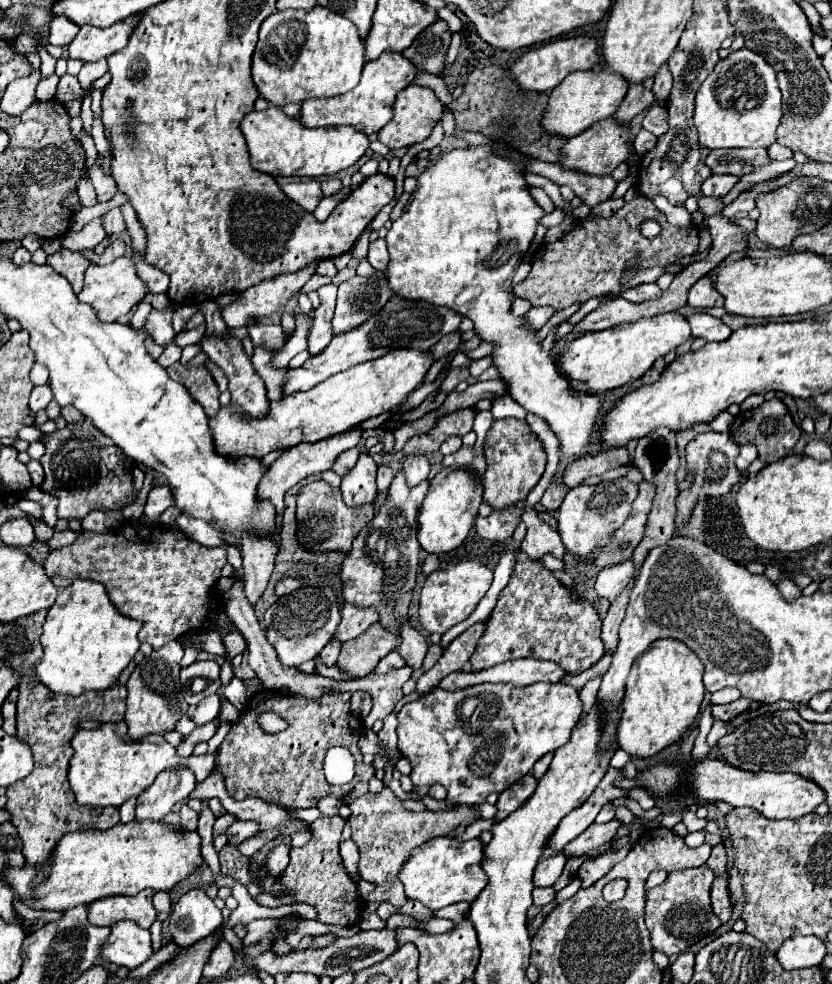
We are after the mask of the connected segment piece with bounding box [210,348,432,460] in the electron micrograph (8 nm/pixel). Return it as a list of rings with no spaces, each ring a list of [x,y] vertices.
[[[404,348],[388,352],[380,360],[370,360],[338,372],[306,392],[292,392],[282,396],[280,402],[270,402],[270,412],[264,418],[252,418],[230,402],[210,418],[214,448],[220,456],[234,460],[242,456],[262,458],[268,452],[288,450],[300,442],[318,442],[342,434],[372,416],[398,408],[398,404],[402,404],[408,394],[422,384],[430,366],[432,358],[426,352]]]

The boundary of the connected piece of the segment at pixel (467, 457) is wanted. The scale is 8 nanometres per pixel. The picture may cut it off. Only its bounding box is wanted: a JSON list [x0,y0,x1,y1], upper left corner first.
[444,448,474,468]

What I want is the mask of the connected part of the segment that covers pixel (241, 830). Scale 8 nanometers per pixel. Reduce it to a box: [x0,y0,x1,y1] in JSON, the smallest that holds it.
[228,820,260,844]

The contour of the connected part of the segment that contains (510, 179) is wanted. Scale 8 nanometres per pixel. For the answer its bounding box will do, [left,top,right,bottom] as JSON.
[386,144,600,456]

